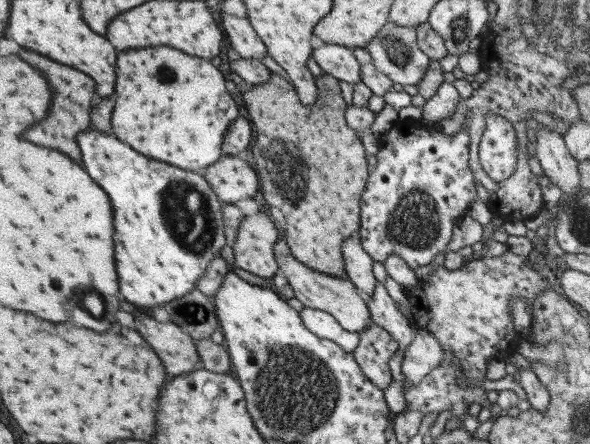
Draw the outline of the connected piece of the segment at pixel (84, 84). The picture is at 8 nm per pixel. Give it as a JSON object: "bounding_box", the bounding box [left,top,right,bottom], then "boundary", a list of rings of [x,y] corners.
{"bounding_box":[18,49,96,161],"boundary":[[[20,49],[18,55],[26,63],[34,65],[36,69],[40,69],[46,75],[46,79],[50,81],[52,89],[54,89],[54,97],[52,97],[52,105],[50,105],[48,115],[40,123],[32,125],[24,133],[26,139],[36,143],[36,145],[50,147],[50,149],[56,149],[60,153],[66,153],[74,161],[81,161],[82,154],[77,144],[77,133],[82,130],[92,130],[90,112],[93,101],[96,99],[96,82],[90,76],[74,69],[72,66],[56,63],[56,61],[44,57],[44,55],[38,55],[38,53],[30,51],[30,49]]]}

